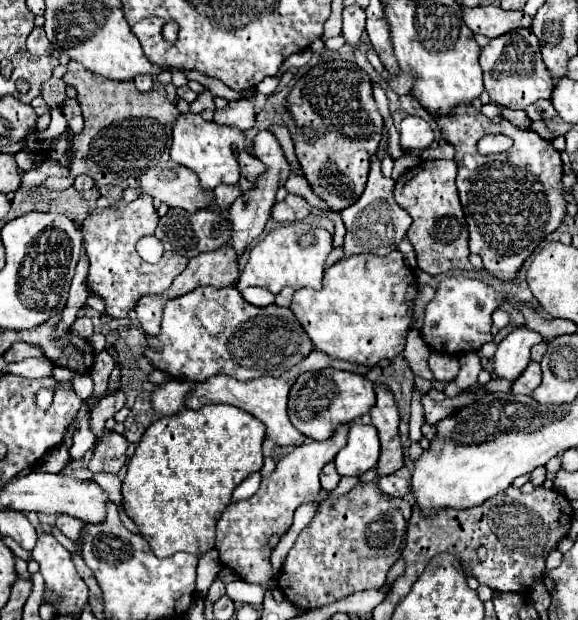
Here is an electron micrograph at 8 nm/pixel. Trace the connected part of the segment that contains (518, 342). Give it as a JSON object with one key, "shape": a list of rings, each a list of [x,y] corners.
{"shape":[[[528,328],[512,330],[498,344],[498,350],[494,356],[496,358],[496,362],[494,362],[496,376],[514,382],[530,362],[530,348],[534,344],[538,344],[540,340],[542,340],[542,336],[534,330],[528,330]]]}

